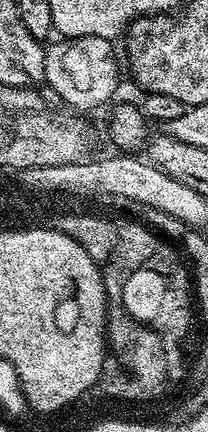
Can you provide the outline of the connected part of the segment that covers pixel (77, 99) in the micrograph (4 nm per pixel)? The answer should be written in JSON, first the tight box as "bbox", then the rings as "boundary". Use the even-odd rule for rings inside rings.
{"bbox":[44,35,119,112],"boundary":[[[92,35],[61,38],[44,49],[45,80],[44,85],[50,87],[65,103],[77,112],[95,110],[105,105],[115,94],[119,86],[119,66],[112,41],[105,38],[94,38]]]}

